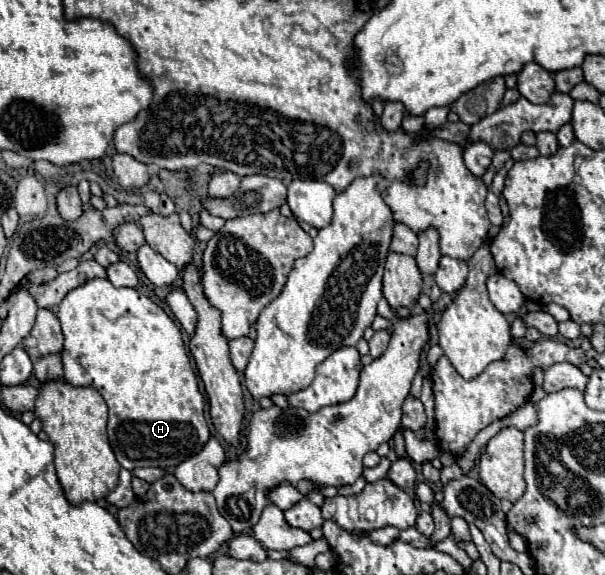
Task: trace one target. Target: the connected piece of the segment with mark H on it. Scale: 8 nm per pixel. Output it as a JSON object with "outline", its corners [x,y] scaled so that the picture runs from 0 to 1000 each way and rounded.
{"outline":[[[154,483],[104,518],[94,553],[107,584],[101,612],[107,661],[121,671],[154,671],[170,685],[180,706],[180,772],[203,814],[220,817],[256,810],[286,821],[296,803],[306,803],[336,783],[345,765],[339,696],[329,682],[329,664],[316,640],[299,574],[269,536],[223,501],[190,501],[177,483]]]}

